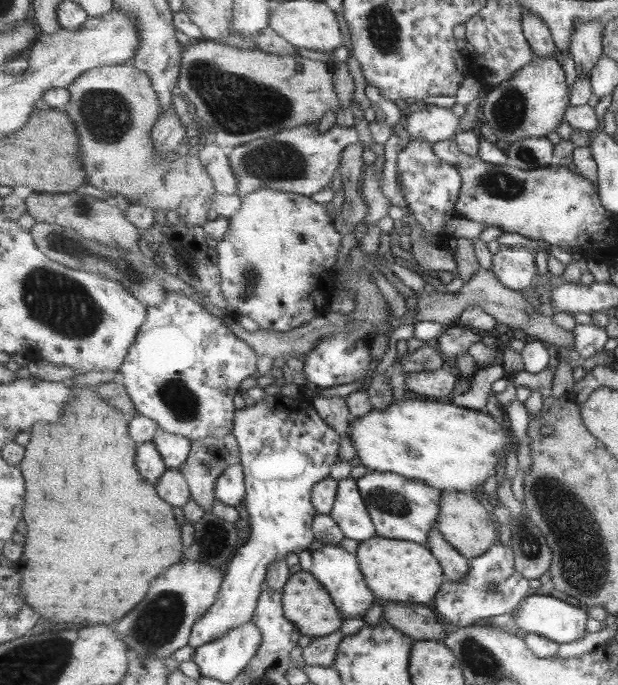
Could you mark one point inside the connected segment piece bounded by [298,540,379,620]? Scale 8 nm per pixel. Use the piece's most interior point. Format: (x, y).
(339, 570)

